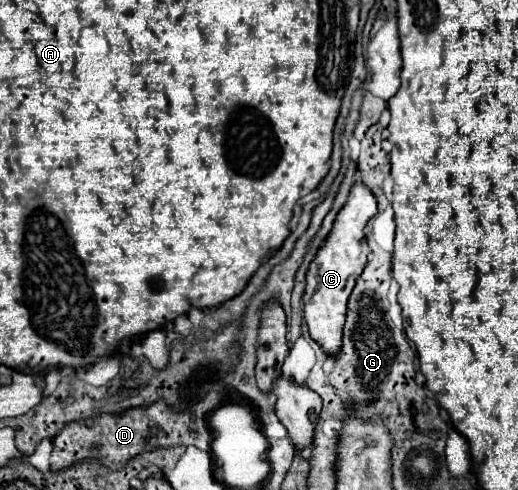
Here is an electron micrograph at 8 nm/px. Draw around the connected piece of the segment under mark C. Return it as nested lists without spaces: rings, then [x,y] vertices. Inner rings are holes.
[[[357,181],[345,205],[335,217],[333,229],[329,231],[325,243],[317,251],[315,259],[309,265],[307,271],[307,289],[303,295],[305,301],[305,321],[309,325],[311,337],[329,353],[337,353],[341,347],[341,335],[343,335],[343,323],[345,323],[345,311],[347,311],[347,299],[355,287],[355,281],[359,273],[363,273],[365,263],[367,263],[367,253],[369,247],[361,247],[365,233],[363,227],[365,223],[377,213],[377,199],[371,193],[371,189],[363,183]]]

